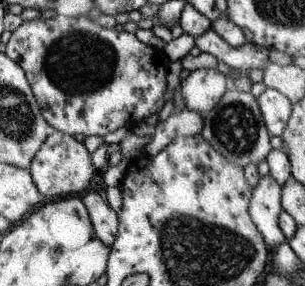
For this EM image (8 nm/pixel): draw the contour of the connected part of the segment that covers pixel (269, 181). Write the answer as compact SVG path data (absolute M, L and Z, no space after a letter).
M271 174L261 176L255 187L252 187L248 212L265 245L272 251L284 240L284 235L277 225L281 210L280 185Z

